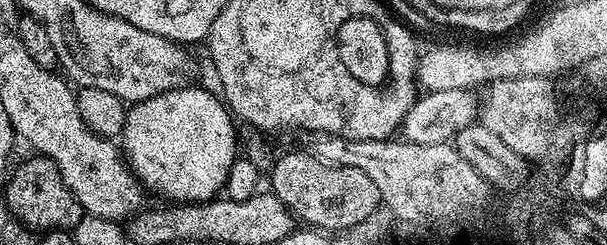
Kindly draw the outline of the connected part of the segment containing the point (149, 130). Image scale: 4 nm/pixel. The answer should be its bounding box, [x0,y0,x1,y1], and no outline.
[119,85,239,204]

